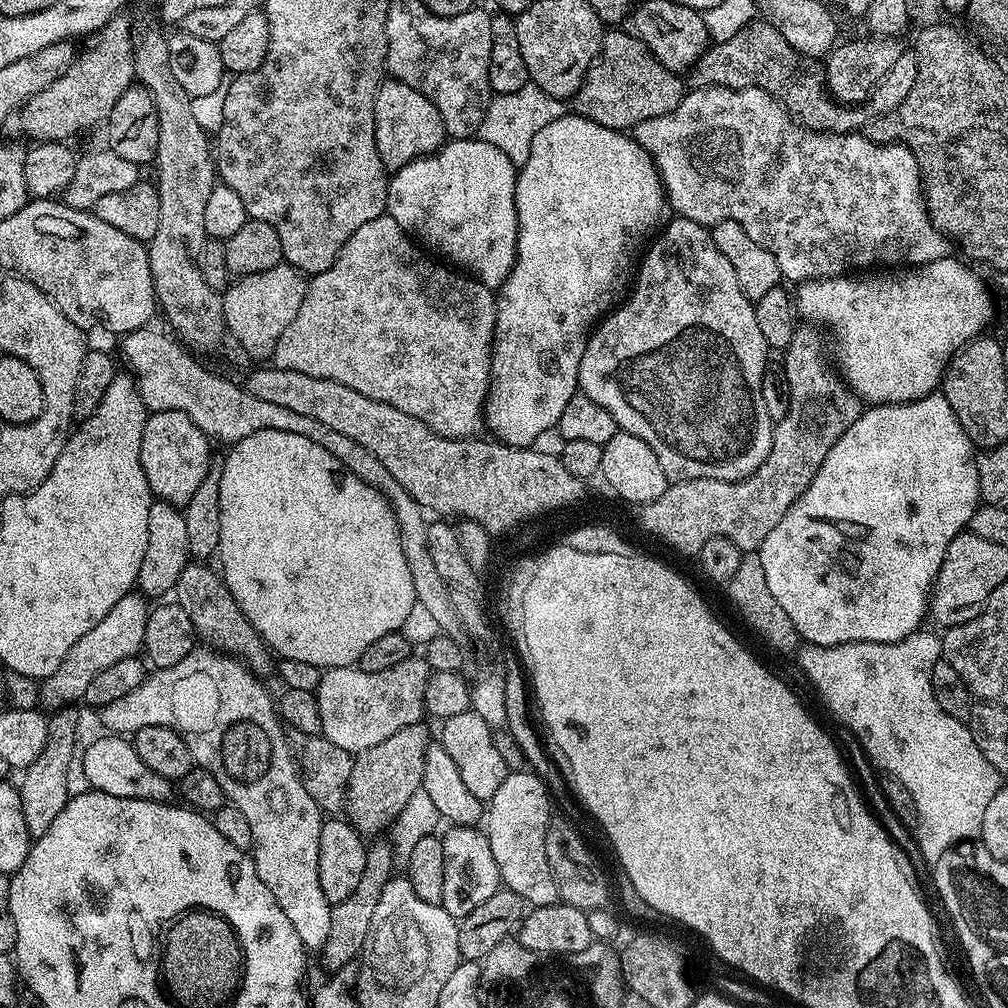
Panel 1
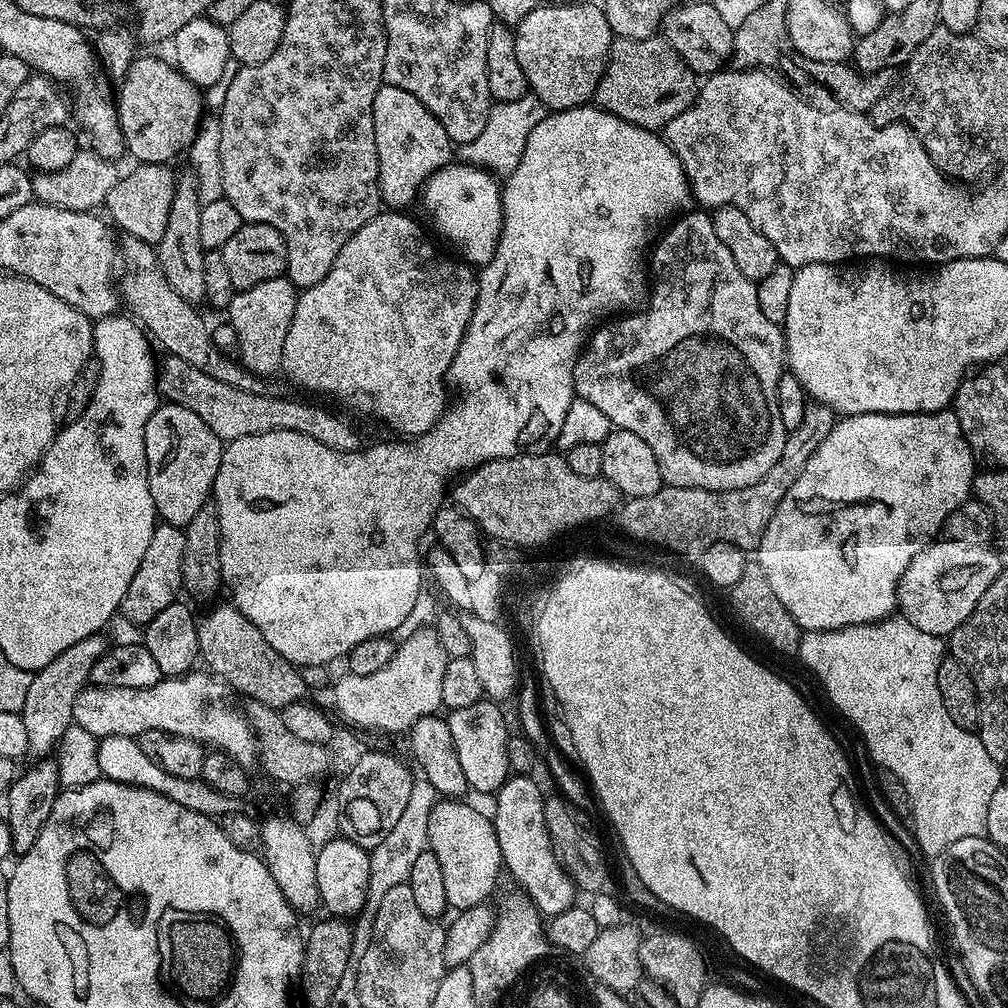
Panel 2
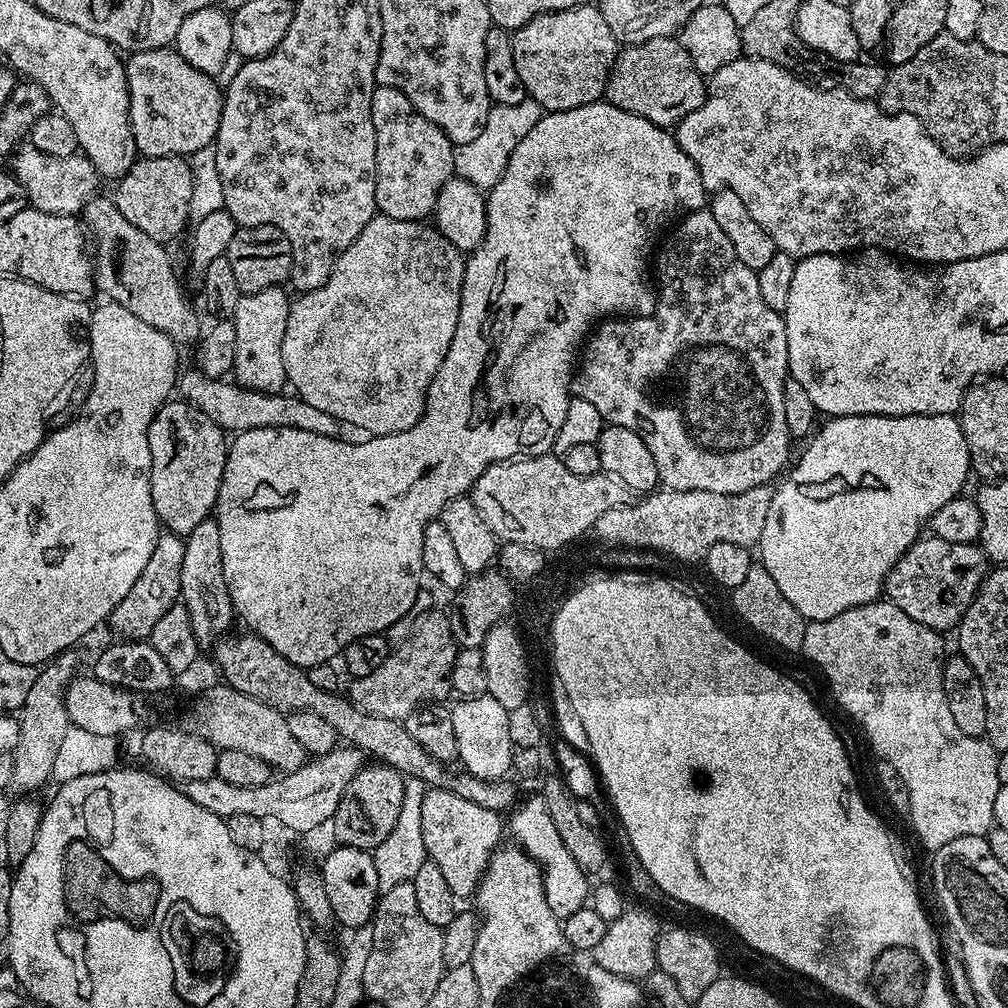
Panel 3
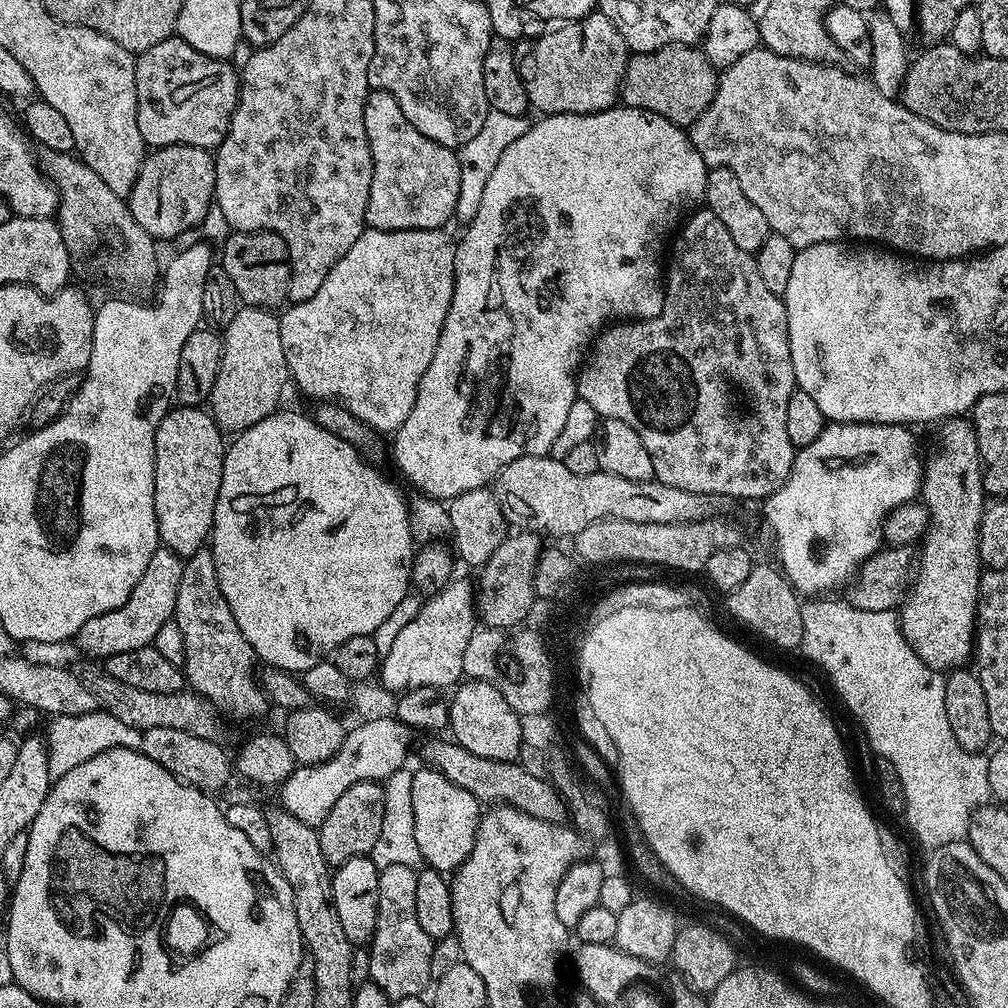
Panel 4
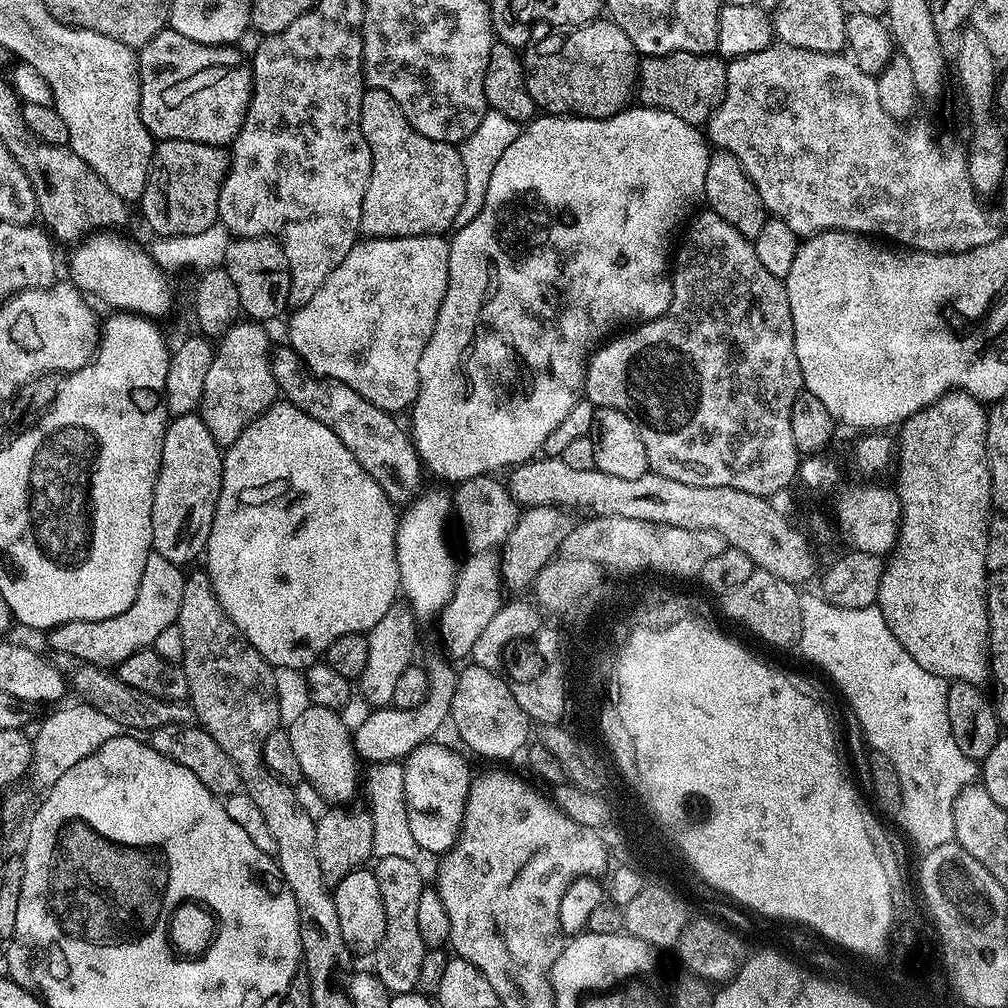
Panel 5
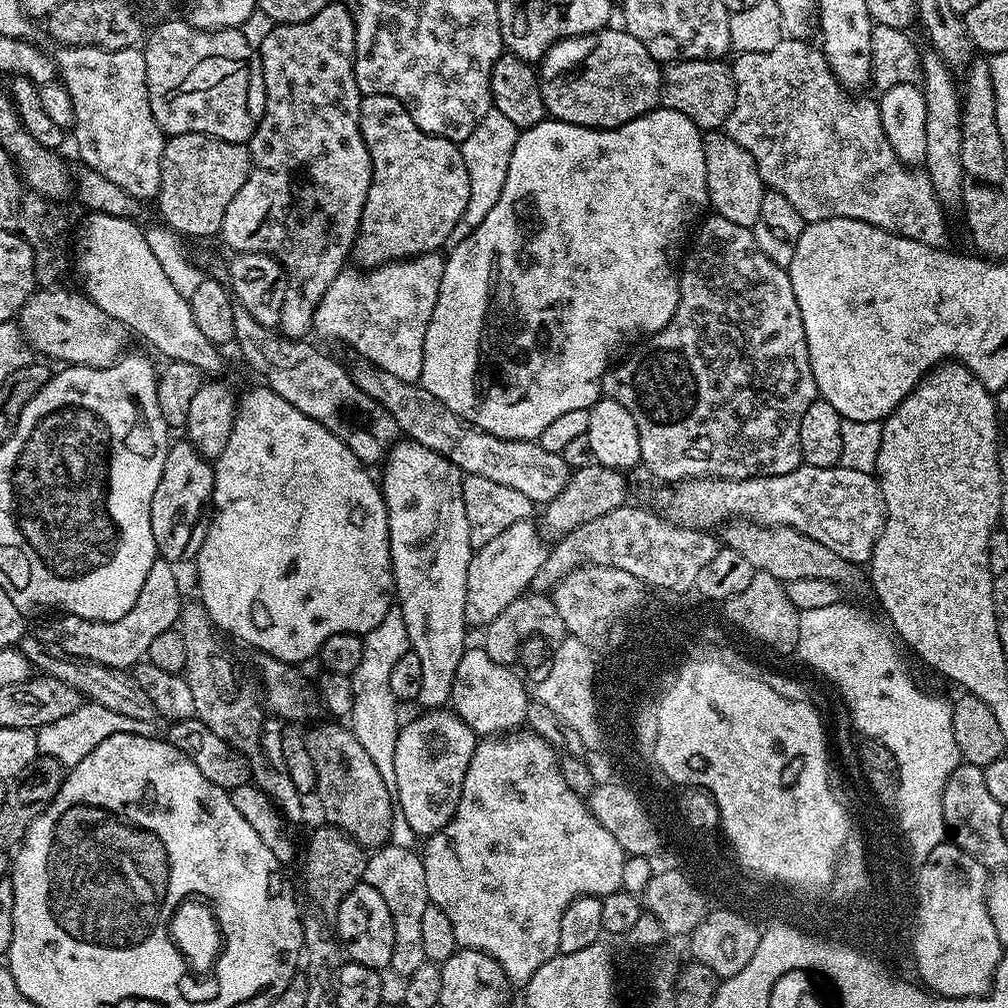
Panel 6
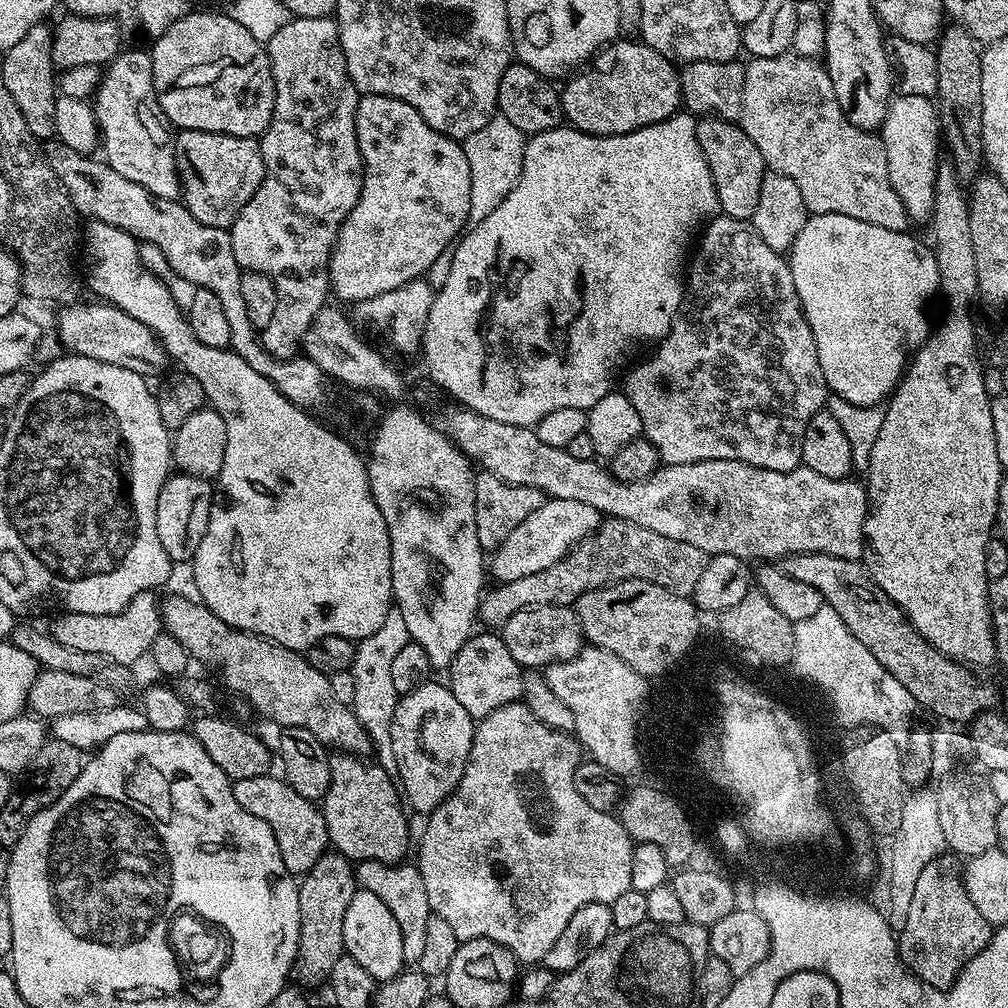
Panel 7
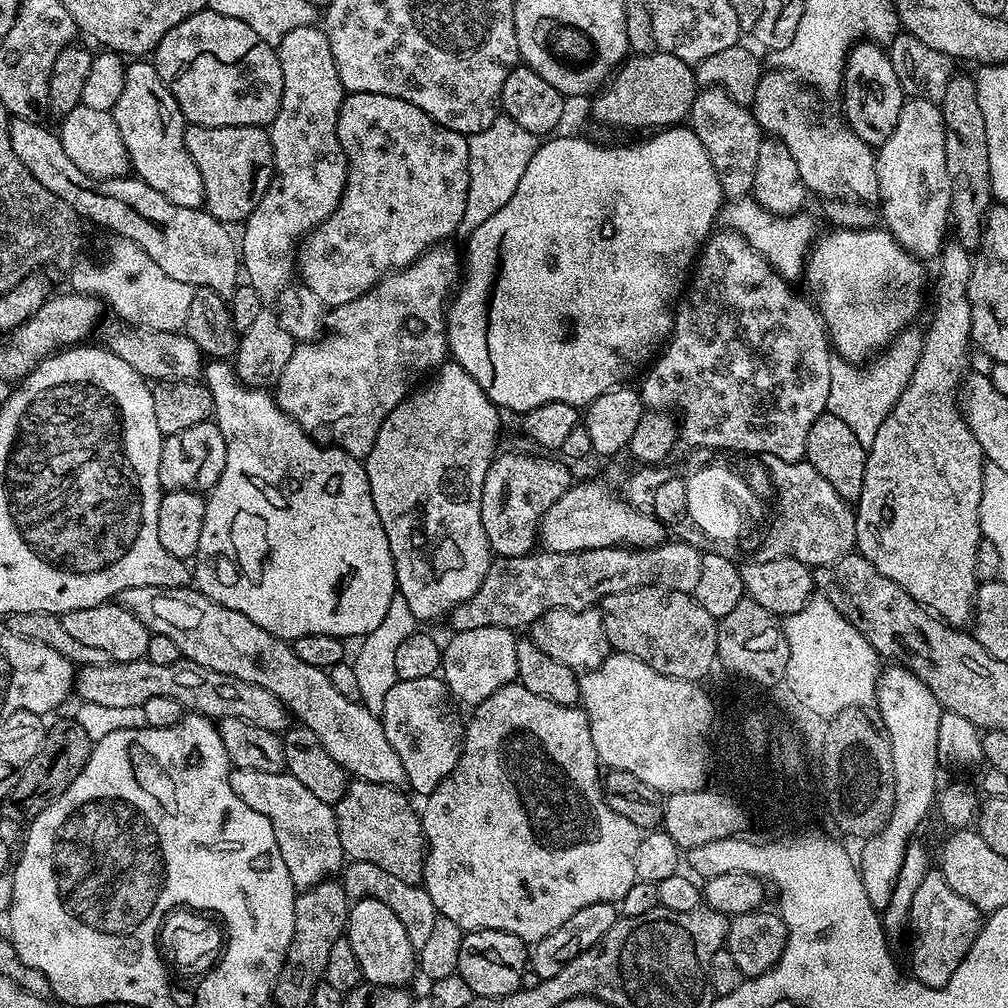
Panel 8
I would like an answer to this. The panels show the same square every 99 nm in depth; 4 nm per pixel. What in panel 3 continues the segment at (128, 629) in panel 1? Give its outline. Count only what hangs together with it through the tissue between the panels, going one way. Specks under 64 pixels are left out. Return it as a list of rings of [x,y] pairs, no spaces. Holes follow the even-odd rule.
[[[75,651],[60,653],[55,660],[48,661],[37,671],[34,686],[30,686],[30,694],[26,694],[26,702],[20,707],[18,719],[18,746],[10,753],[14,774],[11,791],[20,794],[36,794],[36,791],[52,780],[54,758],[58,755],[58,746],[62,746],[62,737],[70,727],[66,714],[64,690],[77,675]]]

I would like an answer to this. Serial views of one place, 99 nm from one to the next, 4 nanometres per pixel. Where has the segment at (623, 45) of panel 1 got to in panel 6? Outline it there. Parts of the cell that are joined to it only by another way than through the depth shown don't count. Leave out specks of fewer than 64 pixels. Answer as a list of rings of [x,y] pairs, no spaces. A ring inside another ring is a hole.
[[[677,60],[663,69],[660,104],[686,114],[702,130],[720,130],[727,125],[736,101],[736,83],[724,60]]]

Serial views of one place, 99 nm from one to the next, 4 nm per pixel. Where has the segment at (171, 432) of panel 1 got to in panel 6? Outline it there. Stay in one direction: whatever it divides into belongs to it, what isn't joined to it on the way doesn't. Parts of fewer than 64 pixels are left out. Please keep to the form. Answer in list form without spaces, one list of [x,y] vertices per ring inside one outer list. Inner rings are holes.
[[[187,439],[173,443],[166,454],[166,466],[162,478],[158,478],[158,490],[154,490],[154,502],[150,502],[150,530],[154,530],[154,542],[159,559],[173,566],[195,561],[198,550],[212,523],[214,505],[214,468],[198,449]]]

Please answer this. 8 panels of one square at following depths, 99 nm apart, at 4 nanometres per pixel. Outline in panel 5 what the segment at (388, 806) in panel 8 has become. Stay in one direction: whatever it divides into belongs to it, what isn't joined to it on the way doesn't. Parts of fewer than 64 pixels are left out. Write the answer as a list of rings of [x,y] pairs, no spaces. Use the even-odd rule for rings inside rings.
[[[314,703],[307,707],[286,724],[298,766],[302,766],[306,783],[314,786],[329,805],[347,805],[347,800],[354,799],[356,791],[360,792],[362,788],[362,764],[356,754],[353,729],[344,725],[345,717],[341,713]]]

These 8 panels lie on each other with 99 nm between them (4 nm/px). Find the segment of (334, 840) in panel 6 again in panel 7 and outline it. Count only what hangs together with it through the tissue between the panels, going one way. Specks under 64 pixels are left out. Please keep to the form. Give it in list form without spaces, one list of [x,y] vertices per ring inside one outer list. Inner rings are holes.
[[[329,850],[322,858],[318,858],[318,862],[314,862],[309,872],[303,873],[298,887],[300,937],[294,965],[294,980],[297,980],[297,985],[308,989],[315,984],[323,985],[330,970],[334,970],[334,962],[338,962],[338,958],[345,955],[342,922],[346,918],[346,906],[350,906],[350,898],[354,898],[358,891],[353,861],[346,859],[340,852]]]

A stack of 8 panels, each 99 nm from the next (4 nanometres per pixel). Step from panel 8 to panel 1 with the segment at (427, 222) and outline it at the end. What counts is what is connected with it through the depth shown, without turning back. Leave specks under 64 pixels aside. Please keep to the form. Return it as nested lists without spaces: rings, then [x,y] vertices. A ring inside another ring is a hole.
[[[385,78],[378,86],[378,94],[374,98],[374,138],[378,142],[378,154],[382,158],[385,168],[395,170],[414,162],[420,156],[428,156],[445,143],[446,133],[442,114],[438,114],[438,106],[426,98],[414,86],[406,86],[406,82]]]

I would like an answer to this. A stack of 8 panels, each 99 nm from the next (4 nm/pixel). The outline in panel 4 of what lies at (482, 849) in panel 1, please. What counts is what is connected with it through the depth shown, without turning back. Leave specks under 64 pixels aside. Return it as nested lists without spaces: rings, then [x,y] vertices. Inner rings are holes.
[[[420,766],[420,769],[412,772],[410,798],[414,806],[414,839],[418,841],[418,850],[423,863],[445,874],[455,873],[456,869],[462,866],[462,862],[466,862],[474,846],[474,838],[482,815],[480,801],[474,798],[474,794],[470,794],[470,790],[462,790],[450,778],[446,778],[431,766]]]

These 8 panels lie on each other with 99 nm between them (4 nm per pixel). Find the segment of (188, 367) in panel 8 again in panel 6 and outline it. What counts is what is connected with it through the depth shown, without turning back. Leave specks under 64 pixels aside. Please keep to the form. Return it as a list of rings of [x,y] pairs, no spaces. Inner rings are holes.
[[[68,286],[37,291],[20,310],[18,323],[24,337],[37,353],[49,361],[61,360],[64,366],[81,364],[87,368],[105,368],[125,355],[130,330],[118,318],[110,318],[83,291],[71,292]]]

